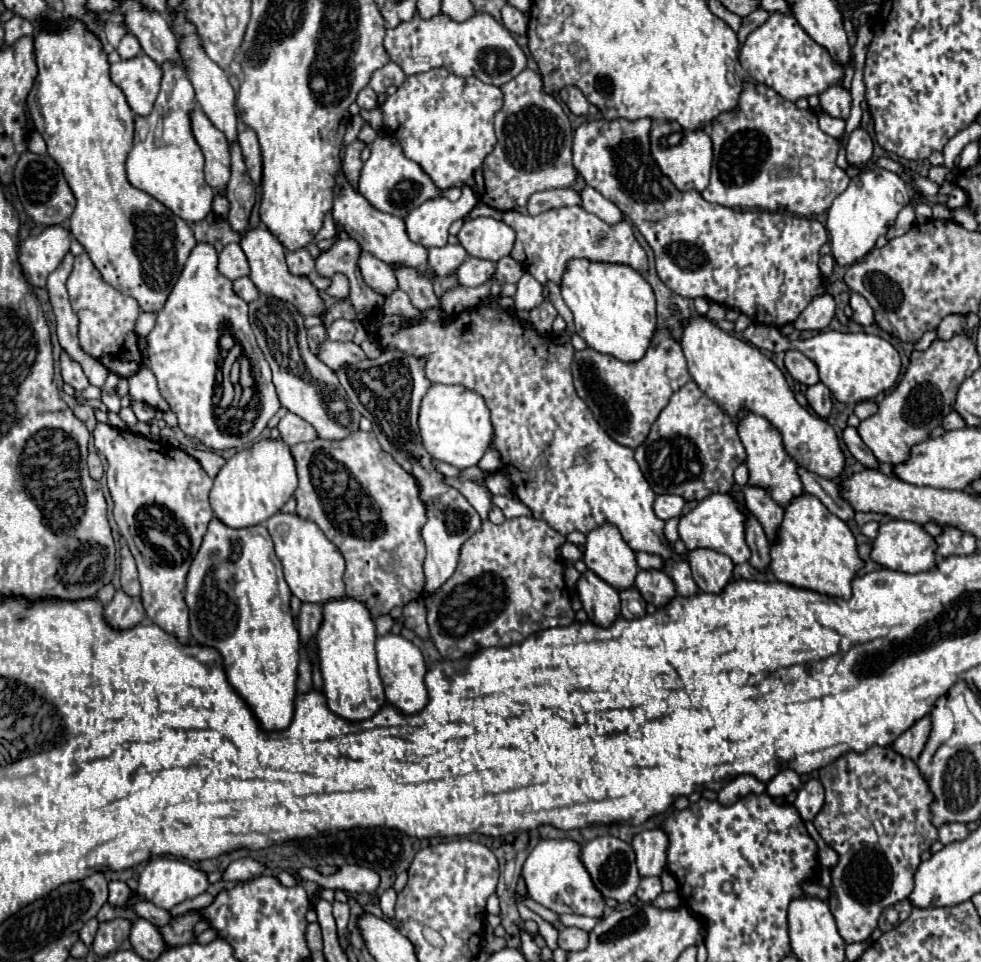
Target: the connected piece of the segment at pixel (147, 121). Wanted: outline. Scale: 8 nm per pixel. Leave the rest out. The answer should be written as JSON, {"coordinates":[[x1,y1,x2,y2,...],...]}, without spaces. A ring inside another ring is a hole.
{"coordinates":[[162,64,162,86,154,110,146,118,136,118,134,148,128,154,128,182,162,202,186,222,204,220,212,210,214,190,204,180,204,156,190,130,190,110,194,108,194,88,180,64]]}

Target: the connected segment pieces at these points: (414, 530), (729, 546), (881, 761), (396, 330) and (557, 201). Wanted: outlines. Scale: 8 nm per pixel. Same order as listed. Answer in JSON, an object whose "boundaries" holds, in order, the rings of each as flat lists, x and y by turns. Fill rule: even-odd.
{"boundaries":[[[364,430,352,432,342,440,316,438,292,446,290,452,298,472,298,488,294,492,298,502,296,514,314,522,338,552,342,552,346,560,346,594,366,604,374,620,396,606,406,606,408,602,418,600,424,590,422,564,426,544,422,544,422,524,426,524,426,504,422,504,414,476,400,468,396,460,382,450,374,432]],[[710,494,702,502,698,502,698,506,692,508,688,514,682,514,678,520,678,534,688,552,710,548,730,556,734,564,748,562,750,558,750,548,744,540,744,514,730,494]],[[872,746,864,754,848,752,836,762,820,768,820,782,826,788,826,802,820,814,814,818,814,826,840,854,840,860,832,870,828,906,836,918,836,926,844,942,864,942,876,930,880,912,910,896,912,874,920,864,920,854,938,840,930,814,930,802,934,796,918,766,912,760,896,754,892,746]],[[488,304,462,310,460,314,440,322,412,322,404,316,384,316,378,322,376,342,382,350,398,350,408,356,426,358,424,374,432,384,462,384,486,400,494,426,492,446,500,454,502,468,512,482,514,496,532,510,534,518,546,520,548,526,562,536,568,536,574,530,586,534,598,528,598,524,606,522,614,524,632,550,644,550,650,554,660,554,662,558,670,558,664,570,674,580,676,592,680,596,698,594,690,566,672,554,662,534,664,522,652,510,656,496,640,472,638,462,634,460,634,450,610,440,610,436,606,436,602,426,594,420,590,408,586,408,586,402,574,392,570,370,574,346,570,342,558,344,552,336,544,338,528,322,520,320,512,310,502,310],[586,446,592,448,592,462,594,466,600,466,598,472,576,472,572,466,574,454]],[[554,188,554,190,544,190,544,192,536,192,534,196,530,196,528,200,528,214,536,216,540,212,546,212,550,208,562,208,562,206,576,206,580,204,580,196,576,190,572,188]]]}

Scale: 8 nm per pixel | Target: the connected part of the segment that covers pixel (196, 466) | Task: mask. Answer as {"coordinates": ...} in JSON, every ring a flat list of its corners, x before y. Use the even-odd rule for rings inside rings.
{"coordinates":[[108,424,96,426,94,444,108,460,106,478,114,500,114,520,138,564,144,610,154,624,162,624,162,628,174,632,178,640,190,640,184,586,202,536,214,518,208,504,212,478,204,472,200,462,184,450],[148,508,158,508,160,514,164,512,166,516,148,516]]}

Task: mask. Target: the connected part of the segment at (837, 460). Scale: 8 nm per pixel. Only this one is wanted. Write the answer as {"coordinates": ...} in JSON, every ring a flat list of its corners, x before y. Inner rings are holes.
{"coordinates":[[692,316,684,322,680,346,686,356,692,380,708,398,712,398,720,408,724,408,726,414,738,420,740,416,744,416,744,404,746,410,764,416,766,420,770,420,772,426,780,430,784,446,794,462,830,480,842,472,844,454,840,450,834,428,826,420,812,416,806,408,802,408,796,402,792,390,786,384,784,374,772,360,760,354,758,348,752,348,744,340,720,330,706,316],[800,444,806,444,808,450,800,452]]}

